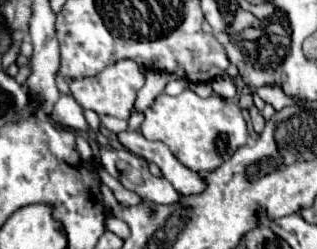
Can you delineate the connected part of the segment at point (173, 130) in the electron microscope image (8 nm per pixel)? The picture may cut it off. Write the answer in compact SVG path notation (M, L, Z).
M183 90L179 96L159 94L143 116L141 134L147 140L165 142L173 156L195 172L217 170L237 148L247 144L247 126L241 108L217 94L209 98L197 96L193 90Z

